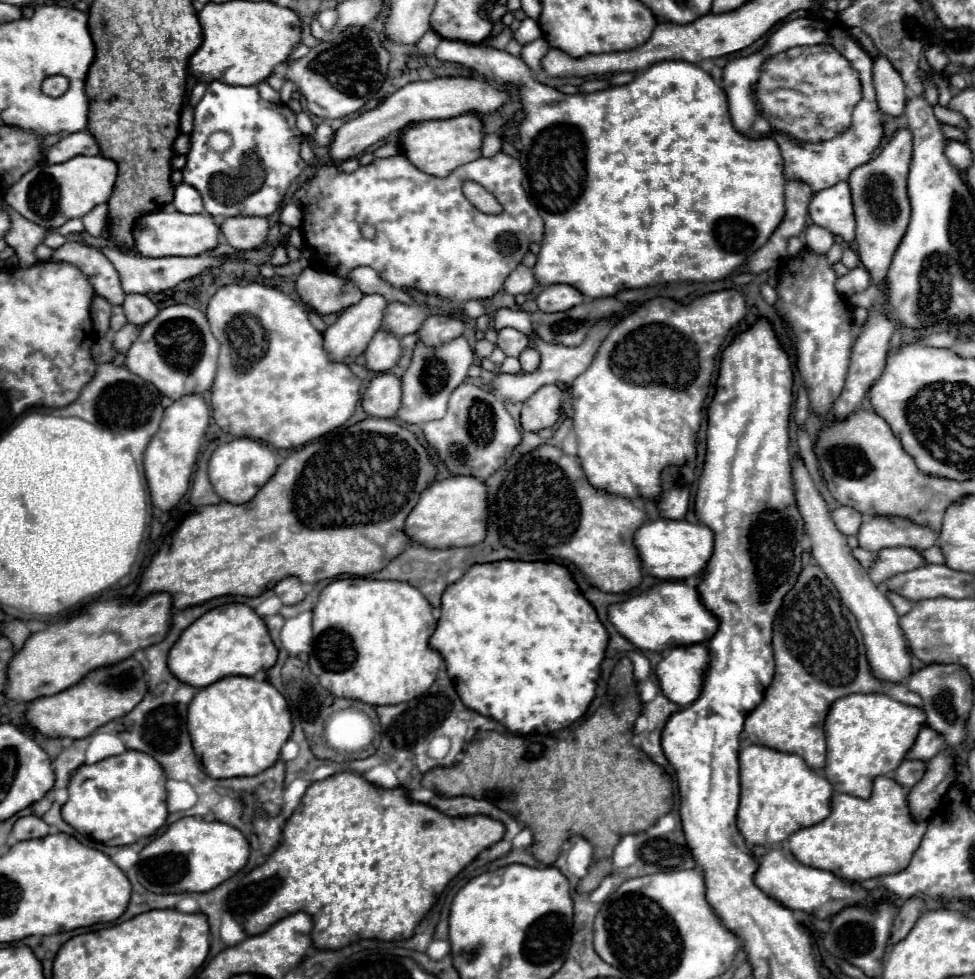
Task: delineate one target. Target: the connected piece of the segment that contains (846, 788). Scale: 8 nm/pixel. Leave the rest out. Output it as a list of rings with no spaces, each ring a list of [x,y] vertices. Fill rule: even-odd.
[[[850,694],[836,700],[824,722],[828,742],[824,776],[830,780],[834,792],[868,798],[872,794],[872,780],[896,772],[924,724],[926,716],[922,708],[898,702],[886,694]]]

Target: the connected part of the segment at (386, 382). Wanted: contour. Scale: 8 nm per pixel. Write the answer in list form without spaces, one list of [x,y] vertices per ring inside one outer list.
[[[378,374],[362,396],[362,408],[374,418],[392,418],[400,408],[400,378],[394,374]]]

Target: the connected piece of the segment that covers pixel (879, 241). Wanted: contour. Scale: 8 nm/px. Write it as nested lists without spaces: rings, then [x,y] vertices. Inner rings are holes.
[[[904,128],[892,136],[892,140],[876,158],[862,164],[850,174],[848,184],[852,190],[852,204],[856,216],[856,246],[858,246],[860,262],[864,264],[864,268],[870,272],[872,278],[872,284],[862,294],[850,296],[850,302],[854,306],[870,308],[872,302],[880,296],[878,286],[884,282],[892,256],[900,246],[900,240],[904,238],[904,232],[908,228],[910,200],[906,192],[906,180],[908,180],[910,162],[912,162],[912,134],[910,130]]]

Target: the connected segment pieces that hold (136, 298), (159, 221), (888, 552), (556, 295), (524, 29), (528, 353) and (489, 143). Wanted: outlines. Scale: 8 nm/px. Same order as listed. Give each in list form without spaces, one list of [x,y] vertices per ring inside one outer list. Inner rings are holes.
[[[128,294],[122,308],[128,322],[136,326],[144,326],[158,314],[158,306],[144,294]]]
[[[158,210],[144,214],[134,224],[134,248],[142,256],[198,256],[218,246],[220,226],[210,214],[186,216],[176,210]]]
[[[884,548],[878,552],[876,564],[868,570],[868,574],[876,586],[882,586],[884,580],[898,576],[900,572],[910,572],[910,570],[922,568],[924,564],[928,564],[928,562],[914,548]]]
[[[554,284],[554,286],[546,286],[540,292],[540,310],[542,312],[564,312],[564,308],[574,308],[582,300],[584,296],[576,288],[568,284]]]
[[[524,18],[524,20],[520,22],[520,28],[514,32],[514,38],[516,38],[518,44],[522,44],[522,46],[534,42],[534,40],[540,38],[540,36],[542,36],[542,30],[540,30],[538,22],[532,20],[532,18]]]
[[[528,348],[528,350],[524,350],[520,354],[518,360],[520,360],[524,372],[534,372],[538,368],[538,364],[540,364],[540,352],[536,348]]]
[[[486,134],[484,136],[484,146],[482,146],[482,156],[492,158],[498,152],[502,152],[502,138],[498,134]]]

